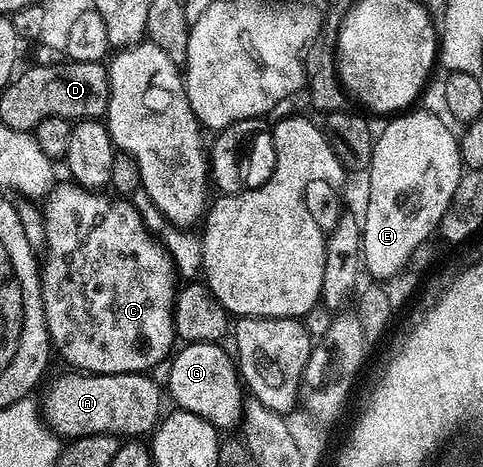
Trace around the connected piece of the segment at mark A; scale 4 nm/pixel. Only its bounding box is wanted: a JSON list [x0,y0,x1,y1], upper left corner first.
[41,371,165,439]

